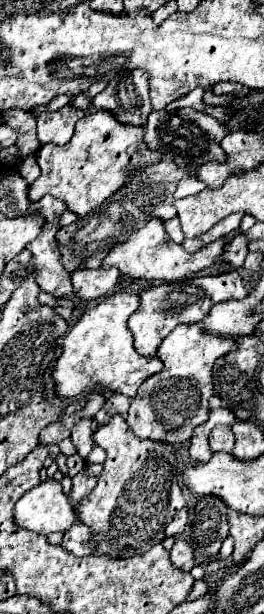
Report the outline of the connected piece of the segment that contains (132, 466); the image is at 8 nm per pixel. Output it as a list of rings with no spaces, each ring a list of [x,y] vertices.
[[[120,414],[100,424],[92,438],[94,444],[106,450],[106,460],[94,490],[80,502],[78,518],[96,532],[98,554],[112,558],[144,554],[152,544],[164,540],[166,526],[186,504],[178,482],[176,450],[172,444],[160,440],[138,440]]]

